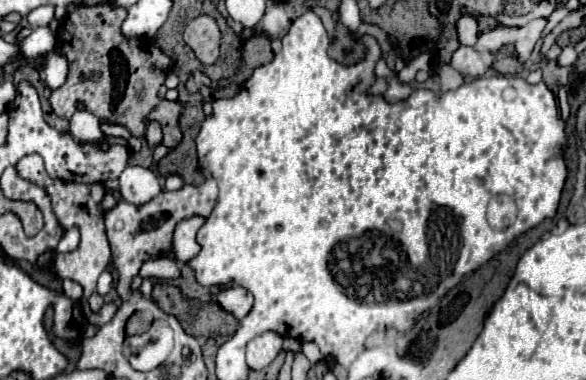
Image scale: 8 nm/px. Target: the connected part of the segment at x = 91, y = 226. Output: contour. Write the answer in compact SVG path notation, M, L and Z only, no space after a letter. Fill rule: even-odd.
M27 155L25 159L21 159L17 163L17 171L23 179L29 179L33 185L41 187L51 197L53 211L55 211L57 221L63 229L79 227L79 231L81 231L79 247L71 253L55 253L53 269L61 279L67 277L67 279L73 279L73 281L81 283L83 289L85 289L83 299L89 299L89 295L95 291L97 277L105 271L105 267L111 261L109 243L107 243L105 225L103 225L103 209L101 209L101 201L105 197L105 185L101 181L79 185L79 183L63 181L63 179L49 179L49 175L45 175L45 165L43 165L43 159L39 155Z

